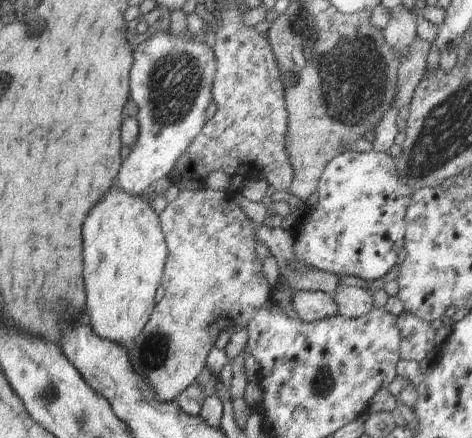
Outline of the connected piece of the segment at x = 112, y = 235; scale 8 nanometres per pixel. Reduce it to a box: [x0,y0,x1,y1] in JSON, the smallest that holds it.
[82,185,168,346]

